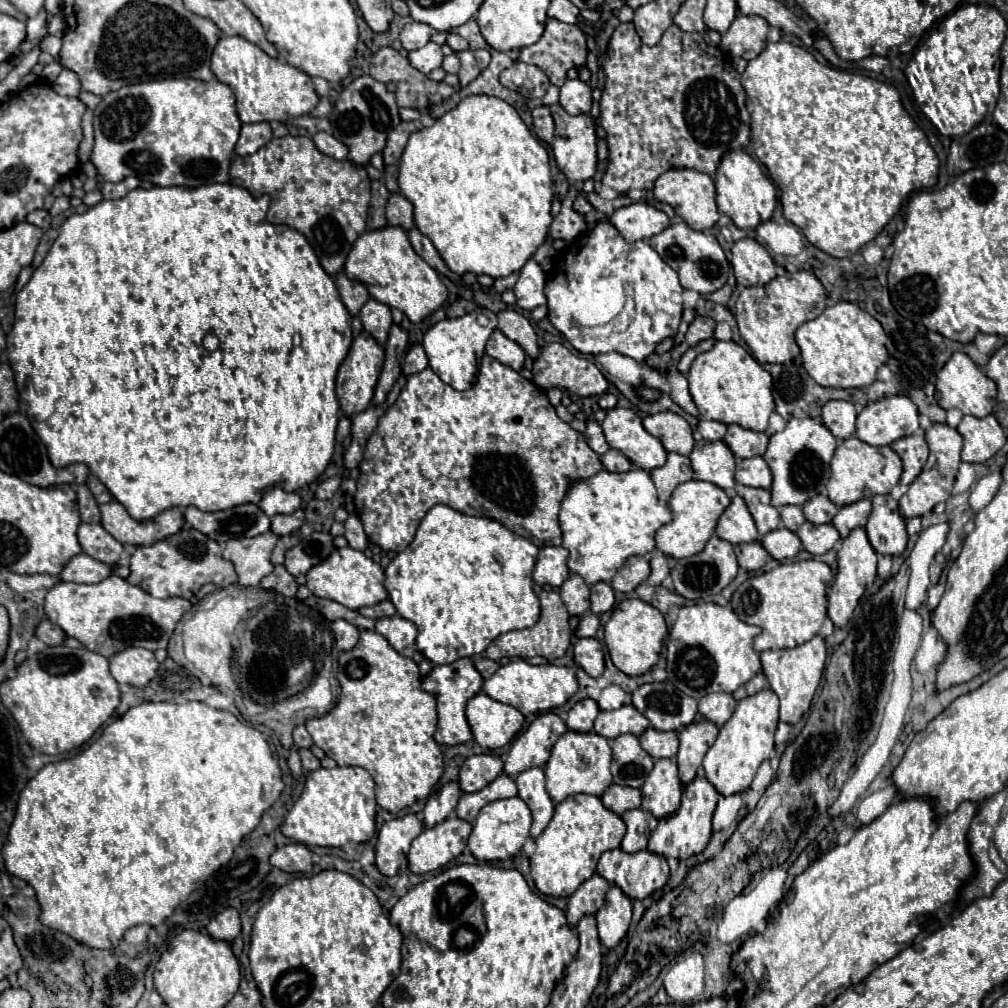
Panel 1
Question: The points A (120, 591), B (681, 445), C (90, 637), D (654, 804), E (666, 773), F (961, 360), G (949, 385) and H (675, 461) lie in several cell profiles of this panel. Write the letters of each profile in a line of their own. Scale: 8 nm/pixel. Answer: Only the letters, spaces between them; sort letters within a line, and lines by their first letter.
A C
B
D E
F G
H

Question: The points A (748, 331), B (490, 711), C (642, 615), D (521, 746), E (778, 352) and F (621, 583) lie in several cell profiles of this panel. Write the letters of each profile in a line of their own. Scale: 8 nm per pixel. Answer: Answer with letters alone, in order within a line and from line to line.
A E
B
C
D
F

